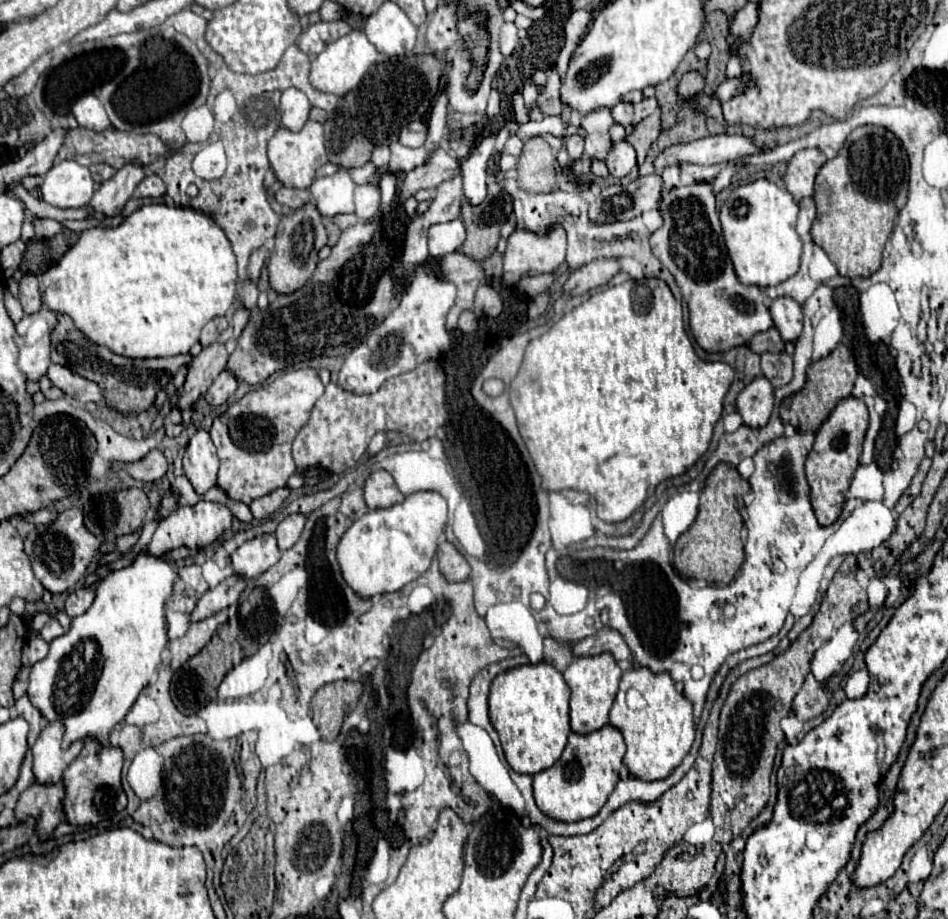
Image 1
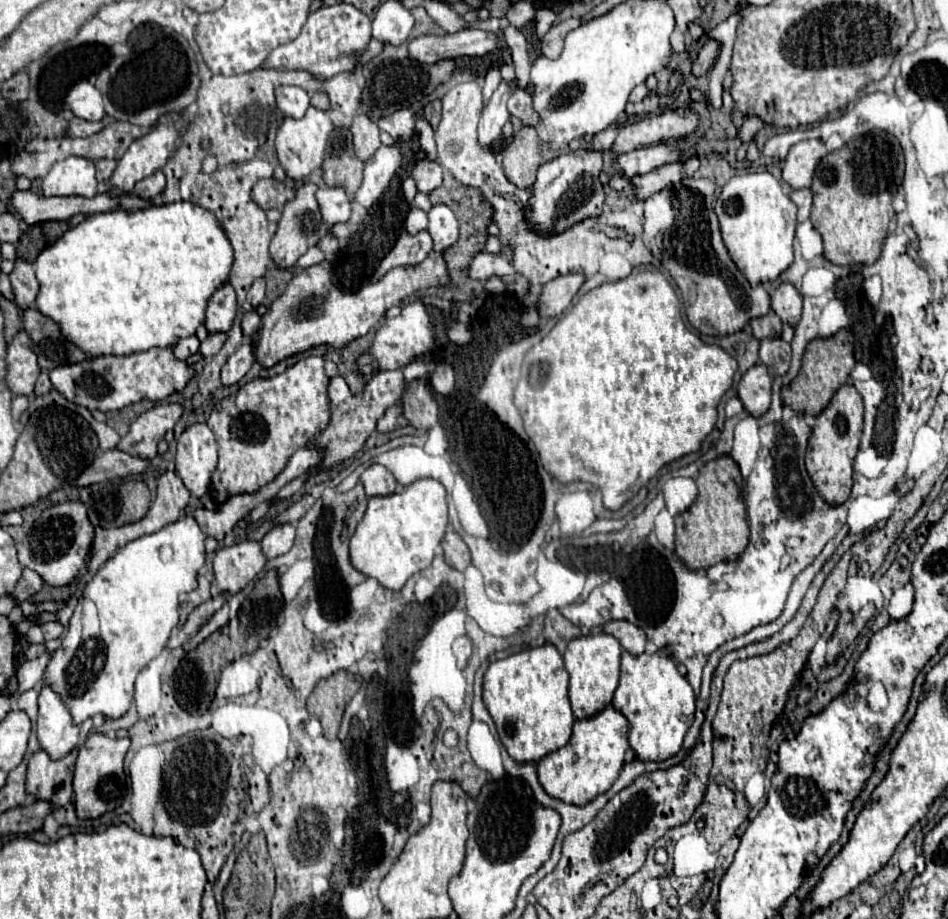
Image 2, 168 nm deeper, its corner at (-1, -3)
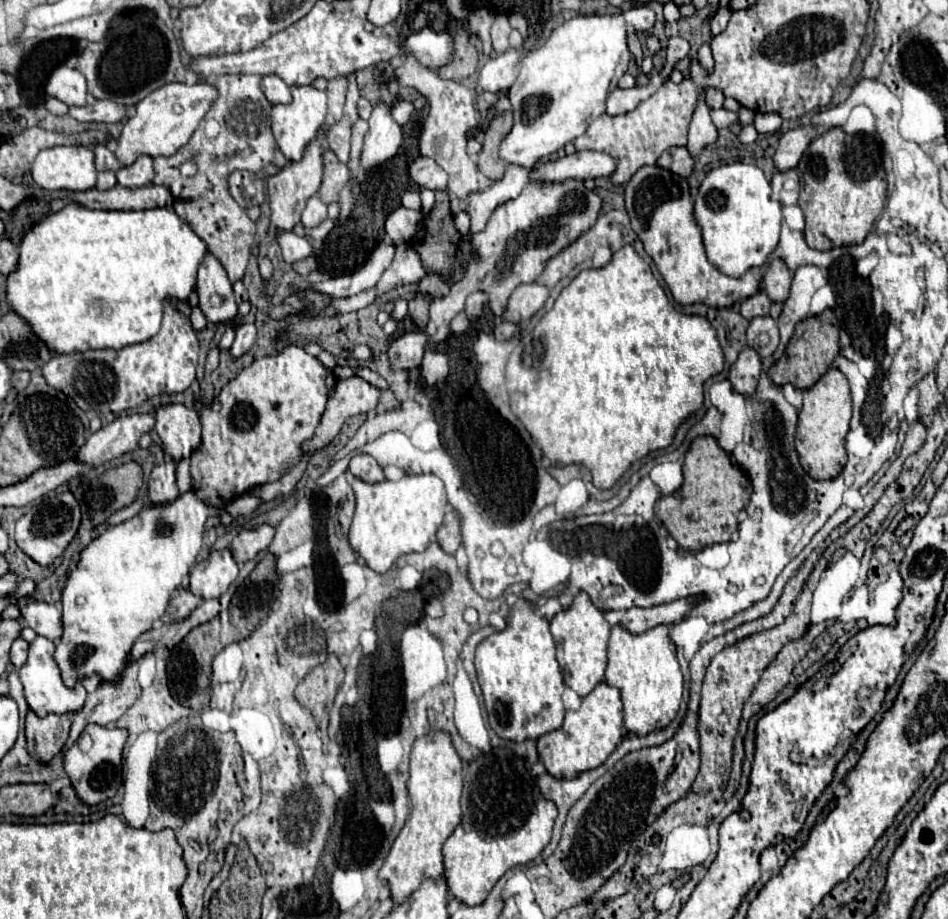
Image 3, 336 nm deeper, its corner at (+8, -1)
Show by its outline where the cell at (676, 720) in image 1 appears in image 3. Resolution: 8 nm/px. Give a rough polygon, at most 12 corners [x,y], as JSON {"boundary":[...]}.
{"boundary":[[667,626],[611,628],[605,682],[627,732],[667,728],[683,674]]}

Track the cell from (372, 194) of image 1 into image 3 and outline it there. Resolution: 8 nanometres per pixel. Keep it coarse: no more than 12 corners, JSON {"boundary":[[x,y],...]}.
{"boundary":[[377,104],[363,140],[361,166],[391,160],[403,142],[389,108]]}

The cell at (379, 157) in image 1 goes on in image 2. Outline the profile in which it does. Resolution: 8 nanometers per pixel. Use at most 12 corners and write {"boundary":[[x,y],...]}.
{"boundary":[[366,112],[354,116],[354,152],[366,162],[382,144]]}

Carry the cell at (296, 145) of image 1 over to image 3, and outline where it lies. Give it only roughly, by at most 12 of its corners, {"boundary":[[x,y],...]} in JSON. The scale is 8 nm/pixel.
{"boundary":[[295,86],[289,106],[271,110],[273,136],[299,162],[319,134],[327,94]]}

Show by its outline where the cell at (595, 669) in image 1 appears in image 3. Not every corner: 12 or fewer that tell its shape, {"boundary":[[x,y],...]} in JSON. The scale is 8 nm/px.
{"boundary":[[581,592],[551,620],[567,688],[605,680],[611,626]]}

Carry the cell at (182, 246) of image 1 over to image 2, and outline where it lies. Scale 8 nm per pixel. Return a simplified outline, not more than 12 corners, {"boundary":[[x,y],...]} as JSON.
{"boundary":[[192,202],[100,212],[34,260],[86,356],[204,322],[232,246]]}

